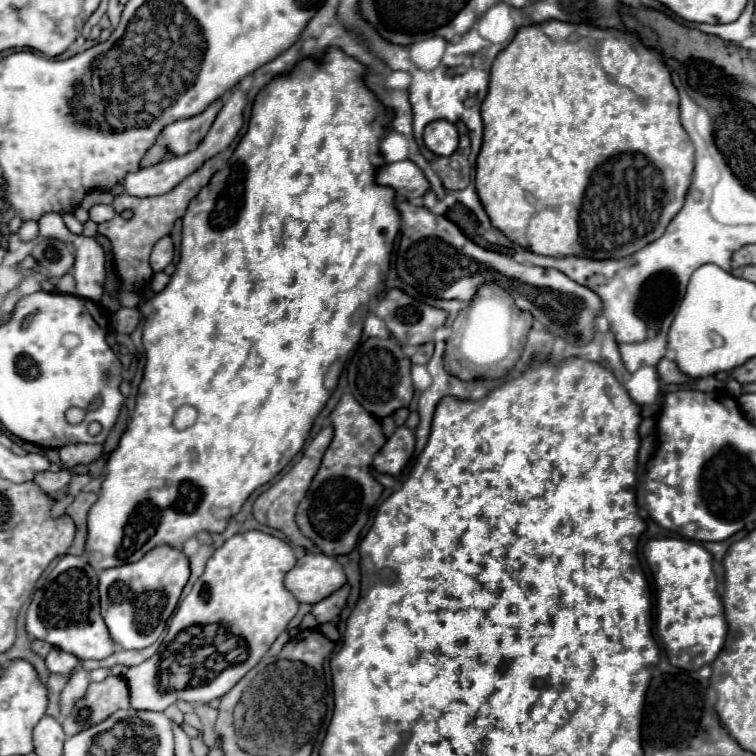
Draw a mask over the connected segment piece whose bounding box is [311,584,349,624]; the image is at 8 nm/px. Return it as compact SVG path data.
M345 584L343 588L339 588L335 594L327 596L325 600L313 604L313 612L311 612L311 614L317 618L319 624L331 622L331 620L341 612L341 608L345 606L347 596L349 596L349 584Z

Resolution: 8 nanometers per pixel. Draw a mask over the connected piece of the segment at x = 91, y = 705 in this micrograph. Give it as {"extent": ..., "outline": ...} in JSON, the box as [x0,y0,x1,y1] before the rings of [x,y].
{"extent":[61,676,129,736],"outline":[[[107,676],[101,682],[91,682],[87,694],[75,702],[71,714],[61,718],[61,726],[67,736],[79,734],[79,730],[87,730],[87,726],[95,726],[107,720],[115,710],[129,708],[129,686],[119,676]]]}

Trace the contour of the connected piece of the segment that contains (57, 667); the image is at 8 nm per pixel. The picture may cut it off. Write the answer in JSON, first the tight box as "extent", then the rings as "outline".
{"extent":[47,648,79,674],"outline":[[[51,648],[51,652],[47,654],[47,668],[49,668],[51,672],[71,674],[77,666],[79,666],[79,658],[75,658],[73,654],[67,654],[65,650]]]}

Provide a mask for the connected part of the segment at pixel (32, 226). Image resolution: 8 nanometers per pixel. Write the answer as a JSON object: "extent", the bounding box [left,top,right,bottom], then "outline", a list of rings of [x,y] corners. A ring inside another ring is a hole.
{"extent":[17,222,39,242],"outline":[[[25,222],[25,224],[19,228],[17,236],[19,236],[19,240],[23,240],[23,242],[35,240],[35,238],[39,236],[39,232],[37,232],[37,222]]]}

